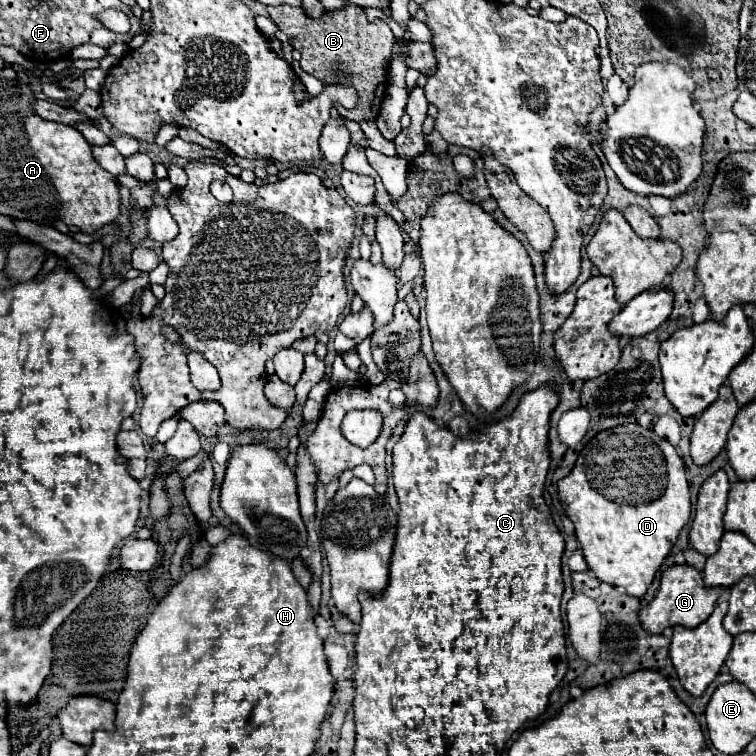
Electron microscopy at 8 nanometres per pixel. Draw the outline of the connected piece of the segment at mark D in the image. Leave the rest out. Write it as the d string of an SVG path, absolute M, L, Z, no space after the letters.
M622 424L622 426L616 426L614 430L604 430L604 432L598 432L584 448L582 452L578 454L578 460L576 460L576 466L572 468L572 472L562 478L558 482L558 498L560 498L560 504L562 504L562 510L564 514L574 522L574 528L576 528L576 540L580 544L580 550L588 562L588 570L594 572L594 576L602 582L608 582L616 588L622 588L628 596L644 596L644 592L648 590L648 586L652 584L654 580L654 574L656 570L660 568L660 564L664 562L664 558L668 556L668 552L672 550L672 544L674 540L678 538L680 530L684 528L684 524L690 520L690 488L688 488L688 478L686 478L686 470L684 470L684 460L680 458L680 454L676 452L676 448L656 436L654 430L648 430L648 428L642 428L638 424Z

